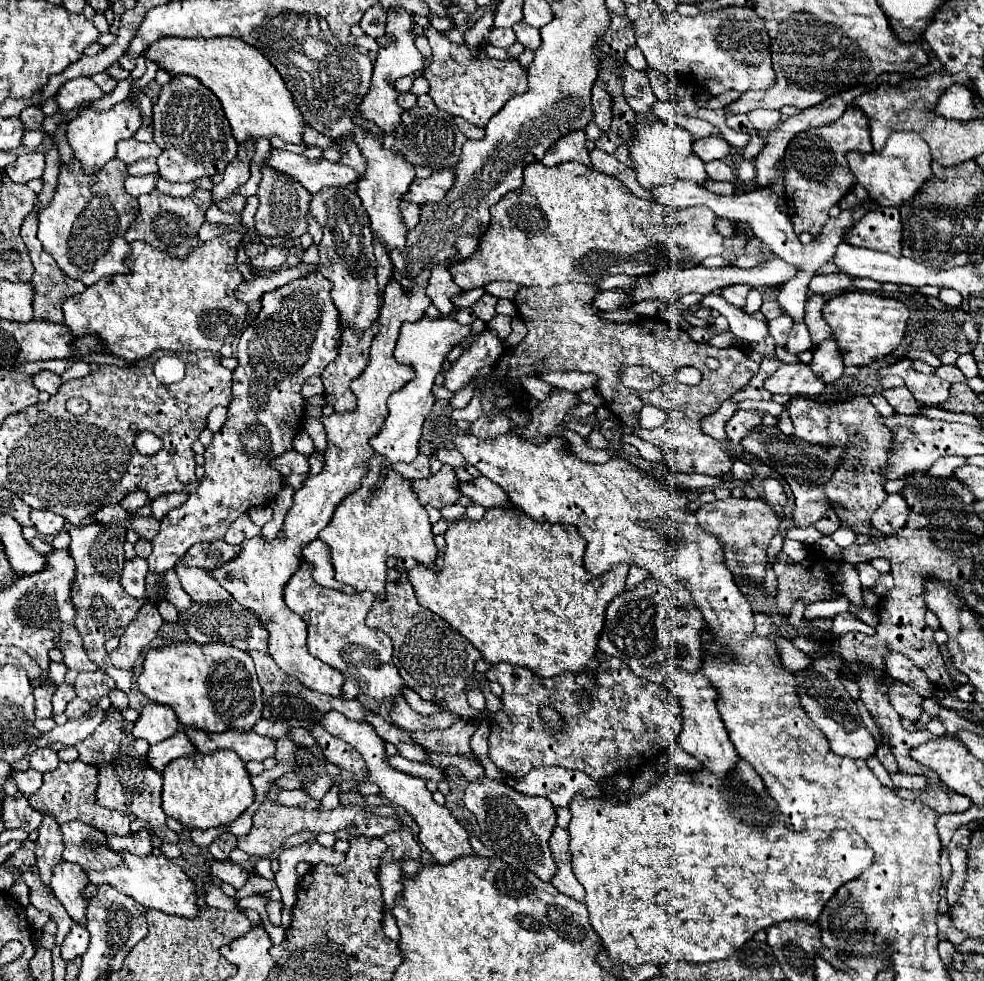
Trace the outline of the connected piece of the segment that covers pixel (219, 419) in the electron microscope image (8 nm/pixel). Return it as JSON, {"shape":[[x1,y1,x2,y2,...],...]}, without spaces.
{"shape":[[214,408,208,414,208,430,210,432,218,432,224,422,226,422,226,408]]}

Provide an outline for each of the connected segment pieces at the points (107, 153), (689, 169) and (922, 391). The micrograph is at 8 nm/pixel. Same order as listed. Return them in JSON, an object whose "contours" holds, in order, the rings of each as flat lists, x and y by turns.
{"contours":[[[128,100,116,104,108,112,94,112,94,110,84,110,76,120,68,124,68,142,74,150,74,158,80,160,82,168,86,174,100,172,104,164,112,158,116,158,116,142,134,136,134,132,140,128,142,118,138,108,134,108]],[[648,118,640,122,636,126,636,136,630,144,630,156,636,164,638,182,642,184,642,188,652,190,654,186,660,186,664,176,678,178,678,180,690,180,700,186,706,186,706,182,710,182,710,176,704,170,704,162,692,154,690,150,692,140,694,136,682,126,678,126,676,122,664,122,658,118]],[[900,358,892,364,884,364,882,368,876,370,878,376,902,376,905,385,912,390,916,402,920,406,934,406,942,404,948,398,950,382,940,380,936,374,922,374,912,366,912,360]]]}

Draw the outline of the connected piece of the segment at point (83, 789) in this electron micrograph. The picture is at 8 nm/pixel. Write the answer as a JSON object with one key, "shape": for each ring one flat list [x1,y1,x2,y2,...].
{"shape":[[82,760,74,762,60,762,56,770,44,774,44,784,28,798,30,806,38,812,50,812,56,816,60,824,80,820,84,824,90,824,106,834,118,834,126,836,130,832,130,818,124,812,106,810,94,802,94,788,96,788,96,768,84,764]]}

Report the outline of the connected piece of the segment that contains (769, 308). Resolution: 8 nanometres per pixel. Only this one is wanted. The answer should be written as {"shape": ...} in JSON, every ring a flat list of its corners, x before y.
{"shape":[[766,300,766,302,762,304,760,312,764,314,764,318,766,318,766,320,778,318,778,316,782,314,782,310,780,310,780,306,778,306,778,302,776,302,776,300]]}

